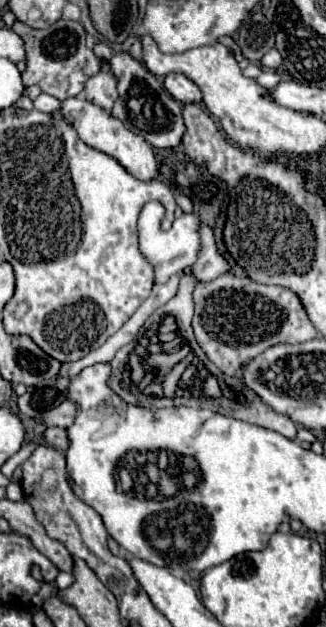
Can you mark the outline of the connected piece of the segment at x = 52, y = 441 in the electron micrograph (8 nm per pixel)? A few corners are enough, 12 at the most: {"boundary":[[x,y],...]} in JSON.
{"boundary":[[63,428],[43,430],[45,444],[65,450],[67,438]]}

